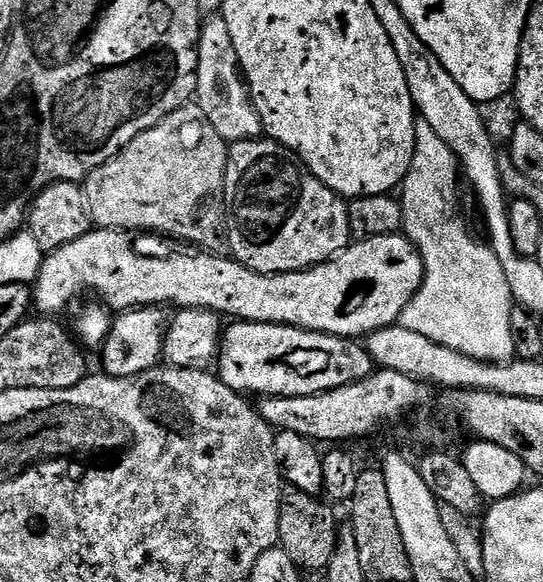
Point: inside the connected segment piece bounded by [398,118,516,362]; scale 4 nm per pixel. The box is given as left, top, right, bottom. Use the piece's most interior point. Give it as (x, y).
(464, 301)

